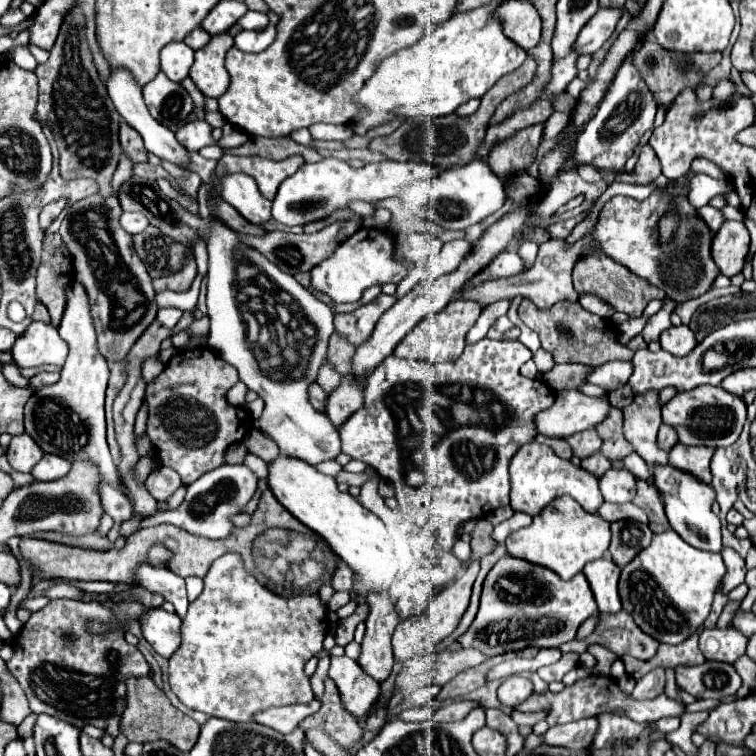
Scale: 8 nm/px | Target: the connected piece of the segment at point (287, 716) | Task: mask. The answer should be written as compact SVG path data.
M314 699L312 703L306 703L306 705L286 705L286 707L262 711L254 717L254 721L260 725L266 725L266 727L272 727L276 731L290 733L300 725L302 719L316 713L318 709L320 709L320 701Z

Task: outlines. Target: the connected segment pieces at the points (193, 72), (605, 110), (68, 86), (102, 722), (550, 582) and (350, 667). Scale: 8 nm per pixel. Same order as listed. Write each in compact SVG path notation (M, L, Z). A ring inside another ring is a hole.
M222 33L196 51L194 65L190 67L190 79L204 93L204 97L220 97L228 89L230 77L224 67L224 57L232 45L234 39L228 33Z
M630 55L618 69L618 75L610 85L606 99L600 103L596 115L586 123L584 131L578 135L574 161L578 165L594 165L598 169L614 169L622 173L626 161L638 147L640 137L652 127L654 115L656 115L656 101L646 83L632 67L632 55Z
M78 1L70 13L66 13L50 59L36 67L36 75L40 81L40 95L34 119L48 125L54 133L60 151L60 175L64 179L94 179L100 185L100 193L104 197L110 195L112 173L122 155L118 143L120 115L94 67L94 57L86 39L86 19Z
M52 599L44 609L32 613L28 623L22 627L22 631L12 639L14 657L8 661L10 673L16 677L20 687L24 689L30 709L34 713L48 713L52 717L58 717L62 721L72 723L74 727L82 725L94 725L110 735L120 733L120 717L126 707L126 679L130 677L144 677L148 675L148 663L144 655L138 651L138 647L128 645L124 631L113 631L103 635L90 635L86 630L87 619L101 622L114 622L114 616L108 607L104 607L100 601L72 601L72 599ZM64 635L74 635L74 645L64 643Z
M506 553L486 575L478 613L468 631L458 637L458 643L462 647L480 649L486 657L518 651L530 645L560 647L562 643L572 641L578 627L588 617L596 615L596 611L598 607L584 573L578 573L574 579L564 581L546 567L526 563L526 559L510 557L510 553ZM492 623L504 625L504 645L492 645L484 639L482 633L486 633Z
M342 655L342 657L330 657L330 679L336 681L344 707L358 719L366 717L366 713L372 709L376 699L380 697L380 683L370 679L362 667L358 667L358 661Z

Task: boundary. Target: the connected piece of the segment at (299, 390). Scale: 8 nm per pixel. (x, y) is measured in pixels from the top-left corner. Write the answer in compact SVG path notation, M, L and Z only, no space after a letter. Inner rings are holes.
M214 219L214 227L212 227L212 233L210 233L210 237L208 237L206 247L208 247L208 275L206 275L206 277L208 277L208 317L210 317L210 339L208 339L208 345L210 345L224 361L228 361L230 365L234 365L234 367L238 369L240 381L246 383L248 389L256 391L258 397L264 399L266 407L264 407L262 417L256 421L256 425L258 425L266 435L270 435L270 437L278 443L282 455L298 457L298 459L302 459L302 461L306 461L306 463L310 463L310 465L318 465L318 463L322 463L322 461L334 459L334 457L340 453L338 429L336 429L334 425L330 425L330 419L326 419L324 413L316 411L316 409L310 405L310 399L308 399L308 389L310 389L312 383L316 383L318 369L326 363L328 339L330 339L330 335L334 333L334 323L332 323L334 313L332 313L332 309L330 309L326 303L318 301L312 293L308 293L292 275L280 271L278 267L274 267L274 263L270 263L268 259L264 259L264 255L260 255L260 253L254 251L252 247L240 243L238 237L236 237L236 233L230 231L224 223L220 223L220 221L216 221L216 219Z

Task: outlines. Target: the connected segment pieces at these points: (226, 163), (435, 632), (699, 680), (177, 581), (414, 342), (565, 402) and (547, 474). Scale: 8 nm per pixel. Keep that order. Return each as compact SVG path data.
M224 155L214 171L214 177L210 181L210 193L214 197L220 197L220 189L222 189L222 177L224 175L232 175L232 173L246 173L250 177L254 177L260 193L266 199L274 199L278 185L290 177L292 173L296 173L296 169L304 163L304 159L300 155L292 155L286 157L282 161L272 161L268 157L232 157L232 155Z
M472 561L472 563L468 565L468 569L464 571L462 577L458 577L452 585L446 587L446 591L440 591L440 593L430 601L428 609L426 609L422 615L410 617L408 621L400 621L400 623L398 623L398 627L396 627L394 635L392 635L392 649L394 649L396 661L404 661L406 657L412 657L414 653L430 651L430 649L436 647L446 635L450 635L450 633L456 629L456 625L458 625L462 613L464 613L466 607L468 607L472 583L474 583L478 571L480 571L480 561Z
M704 661L696 667L678 667L676 685L696 699L720 699L742 687L740 675L730 663Z
M140 565L136 569L136 579L138 579L138 585L144 585L148 591L160 593L166 601L170 601L180 619L186 617L188 599L186 599L186 585L184 585L182 577L178 577L166 569Z
M454 299L448 303L448 307L436 315L428 315L422 319L394 349L398 357L408 359L422 359L428 363L444 363L444 361L456 361L466 345L466 333L472 329L480 315L480 305L464 299Z
M564 389L550 409L544 409L534 417L534 425L536 431L546 437L566 439L578 431L592 429L606 417L608 409L610 403L606 399L588 397L578 389Z
M530 441L516 451L514 459L510 461L510 483L512 509L524 511L528 515L536 515L540 509L544 509L548 503L562 495L574 497L586 511L598 511L598 507L604 503L598 479L594 475L590 475L582 467L574 467L570 461L560 459L548 445L540 445L536 441Z

